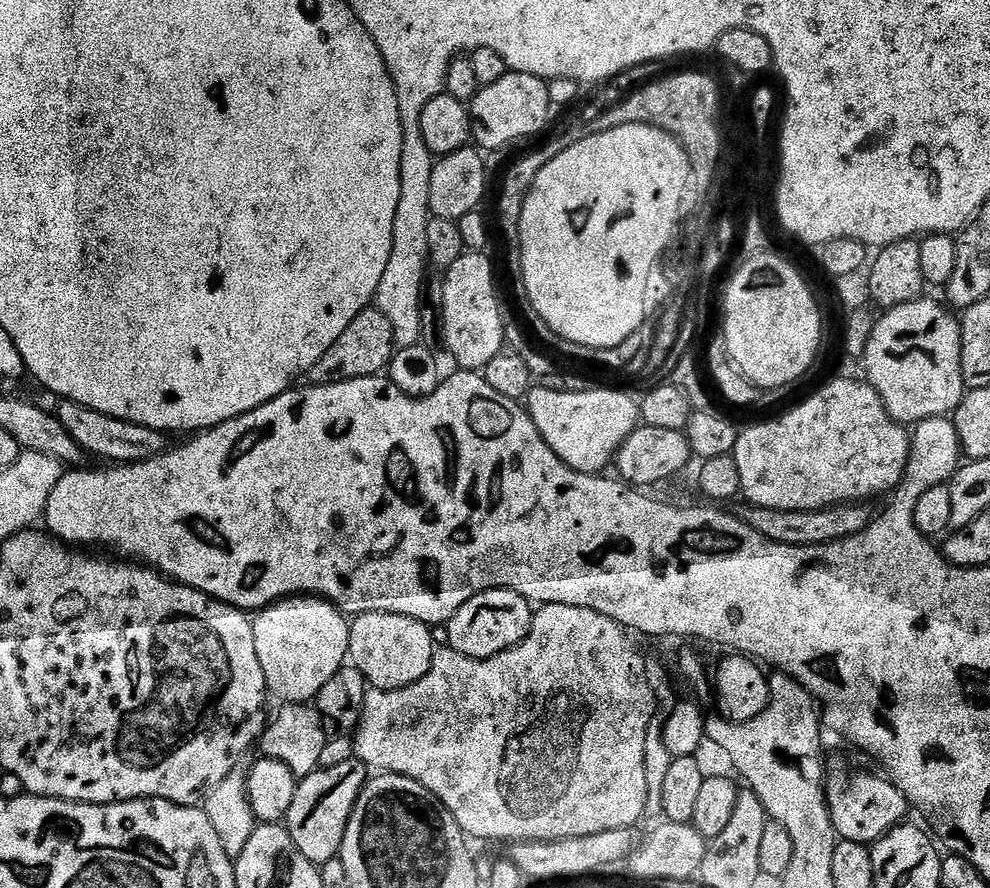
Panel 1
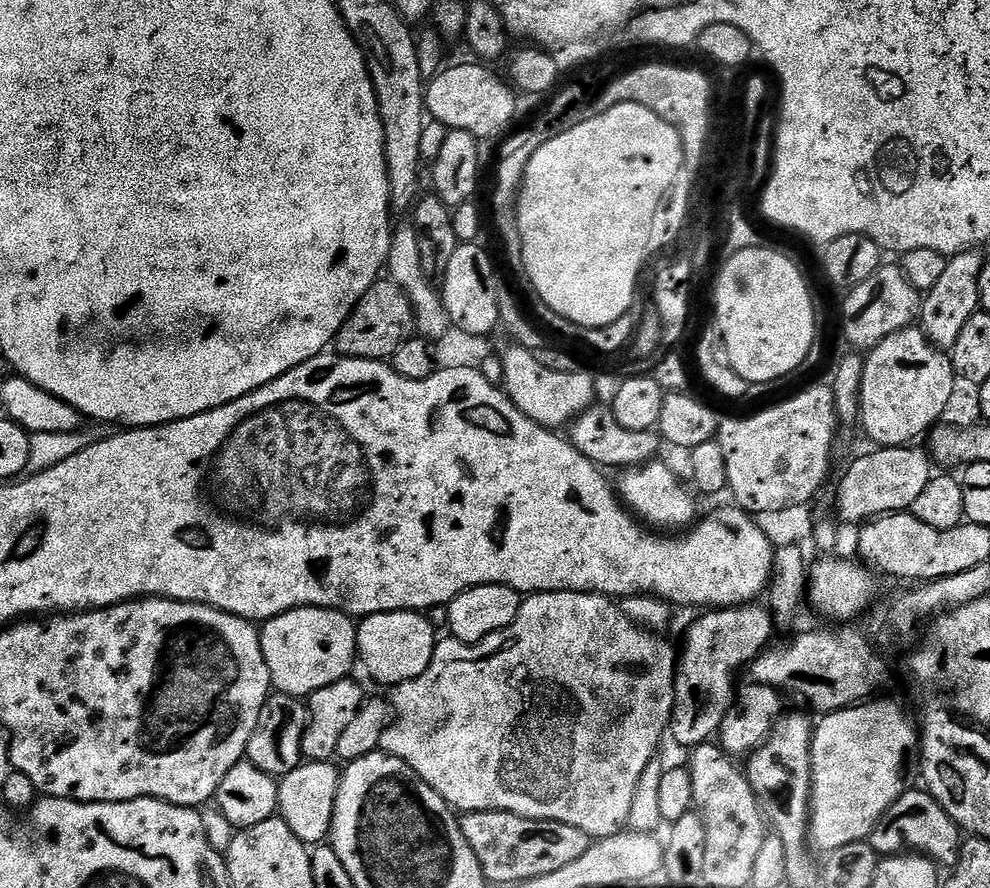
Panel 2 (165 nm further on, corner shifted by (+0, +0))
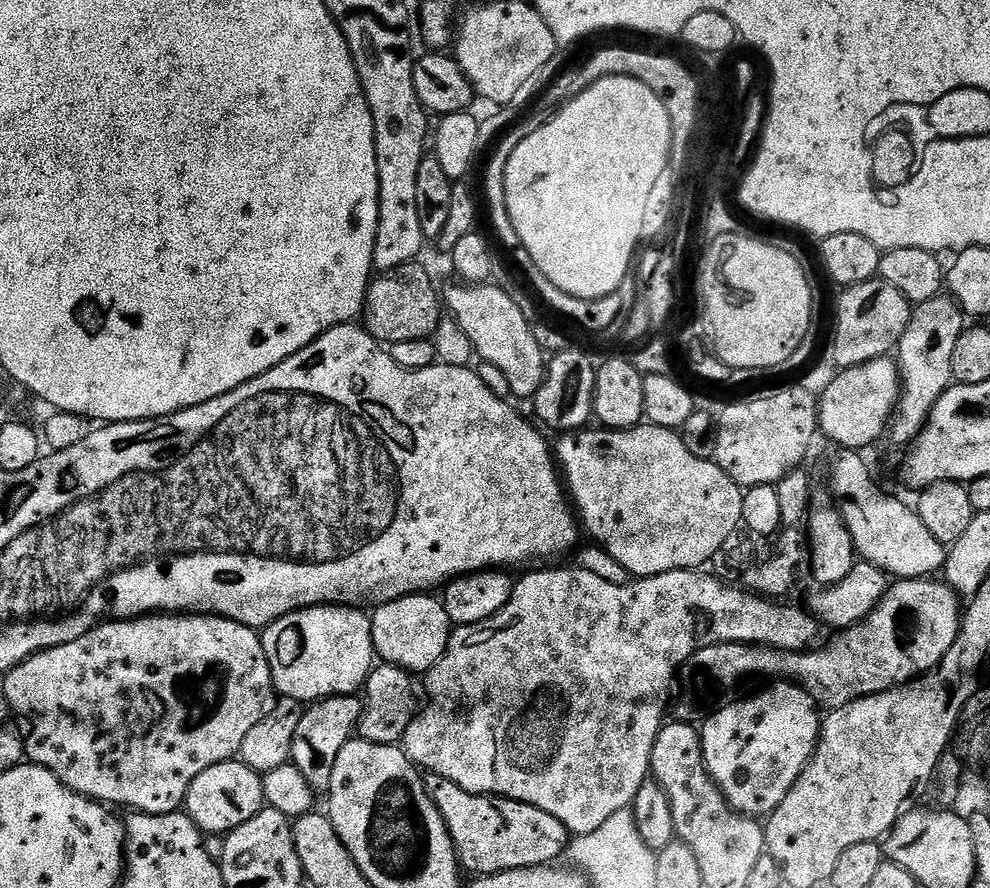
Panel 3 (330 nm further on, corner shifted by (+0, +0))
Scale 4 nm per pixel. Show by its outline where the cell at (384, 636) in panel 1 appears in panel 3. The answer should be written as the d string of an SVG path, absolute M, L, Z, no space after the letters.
M432 594L403 596L371 613L372 650L383 663L405 668L413 674L426 674L446 654L454 625L446 614L443 599L434 597Z

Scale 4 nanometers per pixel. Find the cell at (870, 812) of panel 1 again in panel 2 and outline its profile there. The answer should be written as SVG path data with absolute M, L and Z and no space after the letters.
M927 790L904 791L886 814L874 826L870 843L876 855L883 858L885 856L899 856L911 850L913 853L926 856L937 865L955 865L960 858L960 846L962 843L962 830L938 806L938 802Z

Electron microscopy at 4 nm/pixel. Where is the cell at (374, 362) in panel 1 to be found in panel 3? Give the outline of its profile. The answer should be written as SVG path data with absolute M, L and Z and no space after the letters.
M420 262L403 264L392 272L377 275L369 283L368 294L364 298L362 324L375 340L385 346L411 342L414 338L427 340L435 337L436 327L440 325L440 308L442 312L442 296L436 293L431 274Z

